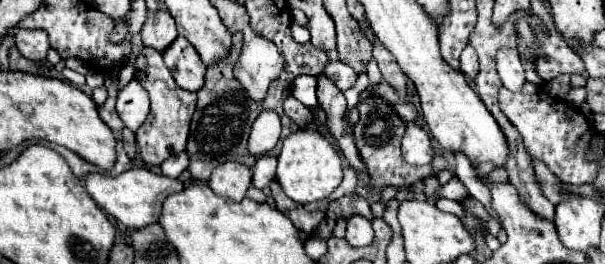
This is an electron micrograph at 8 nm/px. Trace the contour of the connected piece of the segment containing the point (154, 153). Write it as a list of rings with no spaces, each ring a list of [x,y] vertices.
[[[144,49],[136,57],[136,61],[134,61],[134,77],[146,87],[146,91],[150,95],[150,101],[152,101],[150,119],[136,133],[140,157],[148,165],[160,165],[170,155],[176,155],[176,153],[186,149],[186,139],[188,139],[188,131],[190,131],[190,119],[192,119],[192,113],[196,109],[196,93],[182,91],[174,83],[174,77],[170,75],[168,67],[162,61],[162,55],[152,51],[152,49]]]

